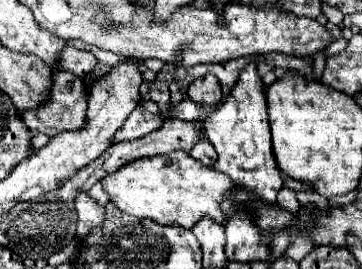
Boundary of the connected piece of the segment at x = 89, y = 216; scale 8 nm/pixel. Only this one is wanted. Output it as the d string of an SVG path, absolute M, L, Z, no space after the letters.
M79 192L75 198L75 210L77 210L77 236L83 238L91 232L91 228L101 226L105 218L105 208L99 206L93 198L89 198L85 192Z

